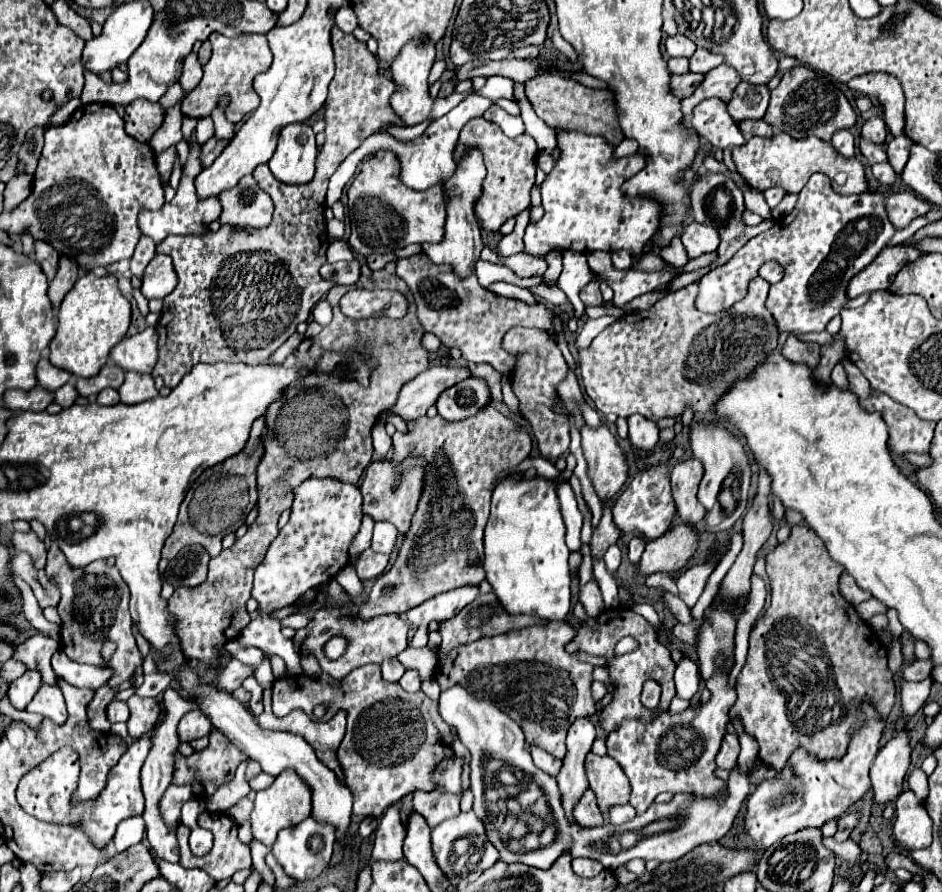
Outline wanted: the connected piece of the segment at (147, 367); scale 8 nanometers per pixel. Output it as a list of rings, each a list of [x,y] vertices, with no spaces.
[[[146,328],[130,338],[120,340],[112,352],[110,358],[128,370],[150,374],[156,360],[158,360],[158,332],[154,328]]]

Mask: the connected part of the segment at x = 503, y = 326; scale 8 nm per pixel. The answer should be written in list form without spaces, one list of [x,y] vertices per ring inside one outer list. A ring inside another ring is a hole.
[[[424,252],[396,262],[396,274],[408,282],[414,302],[418,306],[418,318],[426,332],[436,334],[444,346],[460,348],[462,358],[468,362],[488,362],[498,372],[508,374],[514,370],[516,354],[502,348],[504,334],[514,326],[530,326],[544,330],[550,336],[550,308],[546,304],[530,306],[522,300],[510,300],[492,294],[478,284],[476,274],[458,278],[448,264],[434,264]]]

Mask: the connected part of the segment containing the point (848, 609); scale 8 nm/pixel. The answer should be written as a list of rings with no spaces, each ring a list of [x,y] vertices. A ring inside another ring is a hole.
[[[792,526],[790,538],[766,556],[770,606],[750,632],[750,650],[736,678],[738,700],[730,708],[730,720],[740,720],[744,732],[756,738],[760,760],[774,770],[782,768],[790,752],[798,746],[808,748],[818,758],[844,756],[850,736],[862,724],[860,702],[870,698],[882,716],[888,716],[896,702],[896,684],[888,668],[888,650],[874,630],[858,616],[854,606],[840,594],[838,580],[842,572],[844,568],[830,560],[826,544],[808,526]]]

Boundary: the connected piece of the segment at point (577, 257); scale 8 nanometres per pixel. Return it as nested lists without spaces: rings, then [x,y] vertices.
[[[564,252],[564,270],[558,278],[558,288],[566,292],[566,296],[570,298],[572,306],[576,308],[576,314],[584,314],[584,304],[578,298],[578,292],[594,278],[594,272],[588,268],[586,262],[586,254],[582,252]]]

